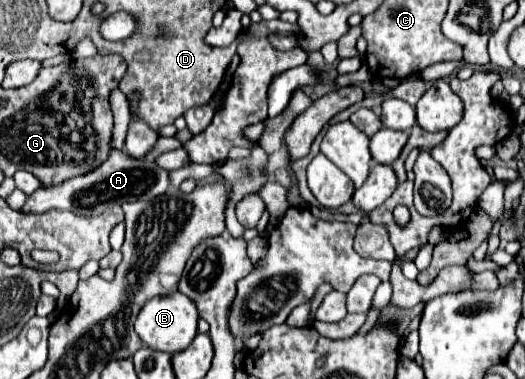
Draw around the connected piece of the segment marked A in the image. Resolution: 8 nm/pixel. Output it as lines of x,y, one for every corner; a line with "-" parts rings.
111,151
107,161
95,167
93,171
85,175
77,175
71,179
65,179
59,185
39,187
25,203
21,211
25,213
45,213
49,209
67,209
77,215
99,215
107,209
107,201
123,203
123,201
135,201
135,199
155,199
163,195
169,187
169,171
161,169
155,163
149,161
135,161
123,151

